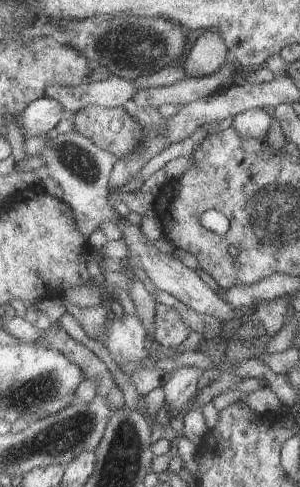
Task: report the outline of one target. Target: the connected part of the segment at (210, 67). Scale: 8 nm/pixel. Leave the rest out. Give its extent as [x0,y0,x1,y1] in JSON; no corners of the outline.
[182,29,229,78]

